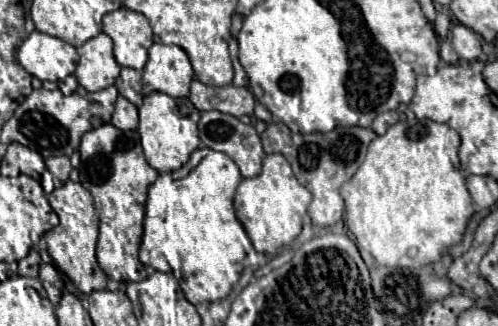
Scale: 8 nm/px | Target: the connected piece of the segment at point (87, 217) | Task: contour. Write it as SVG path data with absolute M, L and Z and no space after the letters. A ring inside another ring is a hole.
M67 180L65 186L55 188L55 190L49 194L49 204L51 204L53 212L59 216L59 226L51 228L51 230L45 234L47 252L49 252L49 256L53 258L55 268L61 270L63 274L67 274L69 280L71 280L83 294L91 294L93 290L107 290L109 278L107 278L105 272L99 268L97 258L95 258L99 218L97 218L97 212L95 212L95 208L93 208L93 196L91 196L79 182Z

